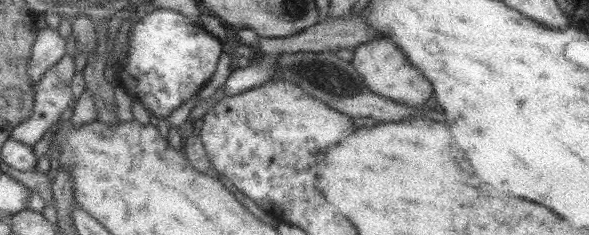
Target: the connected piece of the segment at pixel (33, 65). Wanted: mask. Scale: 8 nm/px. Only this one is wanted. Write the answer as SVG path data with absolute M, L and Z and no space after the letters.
M45 27L37 29L31 47L31 56L28 60L26 73L32 82L40 81L46 67L52 67L65 54L65 40L60 37L57 29Z

